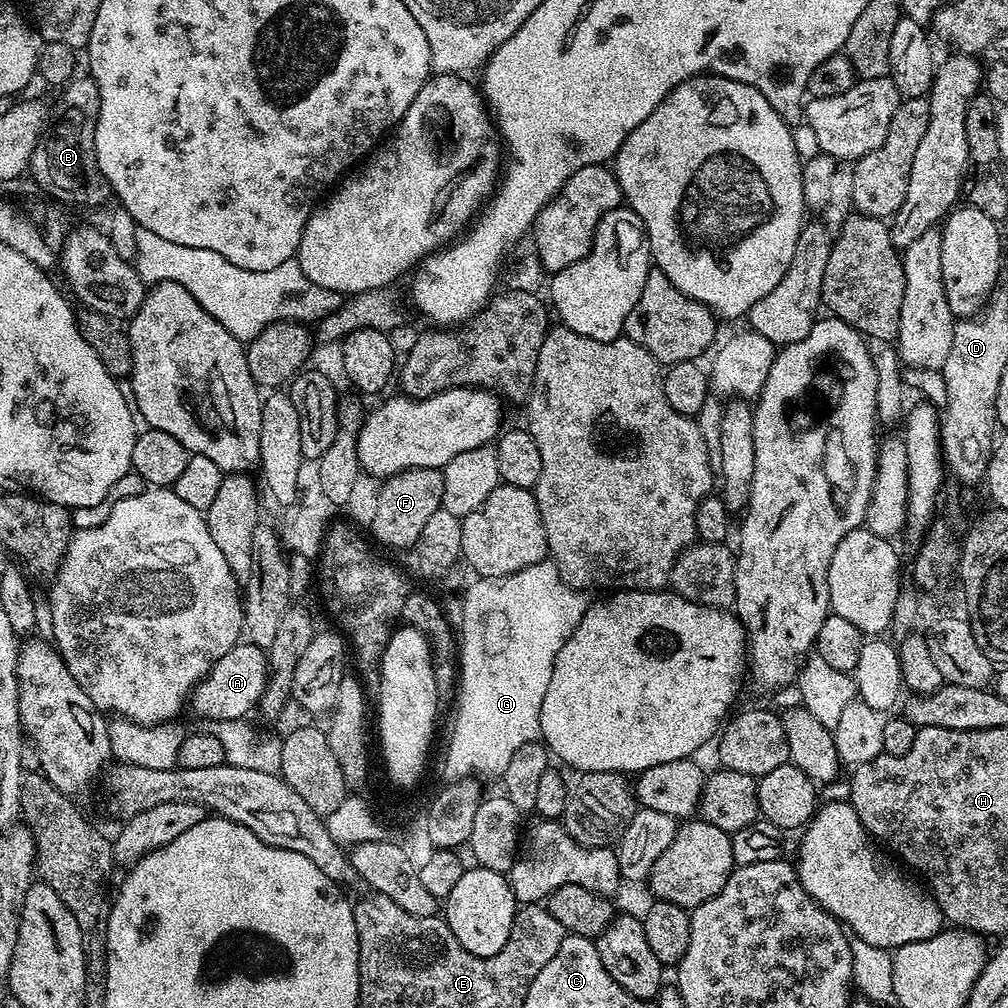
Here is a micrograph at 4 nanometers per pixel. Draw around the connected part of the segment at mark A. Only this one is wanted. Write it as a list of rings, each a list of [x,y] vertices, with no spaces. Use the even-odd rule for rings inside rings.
[[[241,642],[235,644],[226,654],[222,654],[222,658],[218,658],[218,662],[214,662],[214,666],[204,675],[204,679],[193,688],[190,697],[190,708],[193,708],[198,715],[205,716],[208,722],[247,717],[249,715],[248,711],[259,705],[264,688],[267,685],[268,657],[265,649],[256,644]]]

